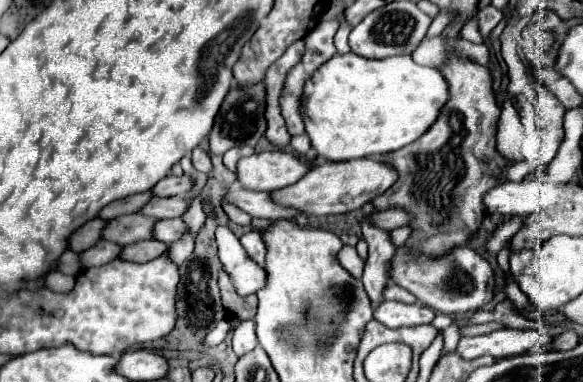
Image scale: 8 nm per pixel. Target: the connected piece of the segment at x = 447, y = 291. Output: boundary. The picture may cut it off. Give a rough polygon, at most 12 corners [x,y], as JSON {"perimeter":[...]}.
{"perimeter":[[472,248],[412,258],[390,278],[442,314],[492,300],[494,272]]}

